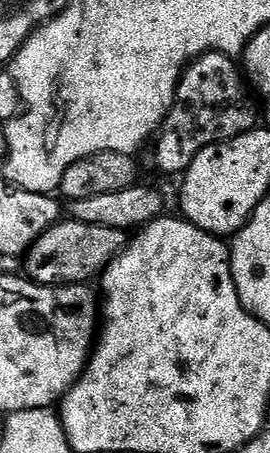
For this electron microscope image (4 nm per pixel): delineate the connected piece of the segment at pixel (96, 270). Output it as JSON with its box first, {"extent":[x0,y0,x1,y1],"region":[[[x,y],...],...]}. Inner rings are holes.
{"extent":[24,220,126,286],"region":[[[60,220],[48,232],[41,234],[24,255],[24,274],[41,286],[81,286],[90,284],[105,271],[112,259],[126,248],[125,230],[104,228],[100,224],[84,224],[73,220]]]}

